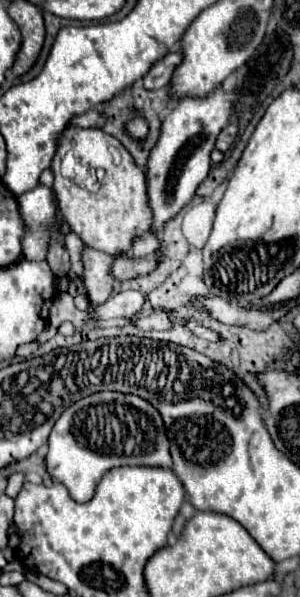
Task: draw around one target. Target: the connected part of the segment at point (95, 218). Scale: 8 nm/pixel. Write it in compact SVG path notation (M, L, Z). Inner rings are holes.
M68 126L58 136L58 150L52 158L50 170L54 172L54 194L58 208L68 222L70 230L74 230L84 244L94 250L102 250L106 254L124 254L130 250L130 240L134 236L142 236L150 230L152 212L148 208L146 198L146 176L136 166L130 152L122 146L122 142L110 134L104 134L100 128L74 128ZM72 148L82 148L82 154L90 154L90 166L104 168L106 176L98 192L88 192L86 188L74 184L74 180L62 176L60 162Z

